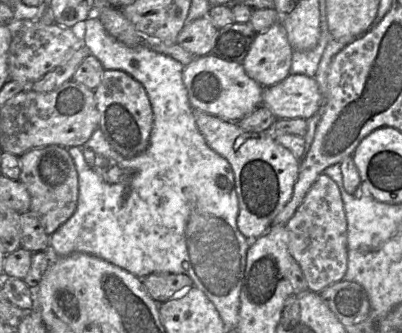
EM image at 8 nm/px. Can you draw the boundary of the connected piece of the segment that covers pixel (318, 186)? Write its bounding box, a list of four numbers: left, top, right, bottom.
[286,175,348,293]

